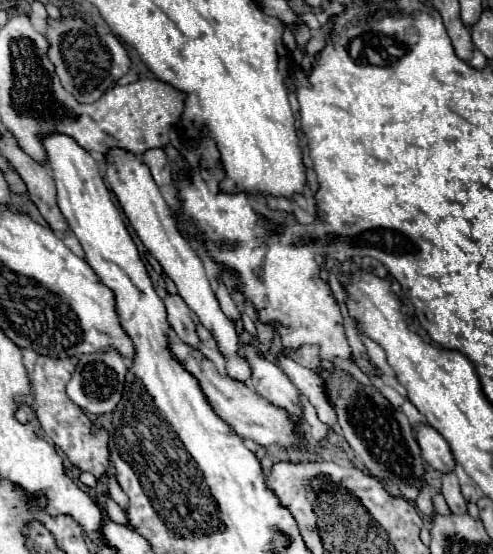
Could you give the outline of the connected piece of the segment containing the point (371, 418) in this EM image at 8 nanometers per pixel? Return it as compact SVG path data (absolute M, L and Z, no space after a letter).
M329 365L327 369L333 375L333 381L327 383L327 393L337 409L337 417L339 417L337 423L347 443L375 479L397 481L401 497L407 501L415 501L423 487L425 471L429 465L427 461L423 461L419 443L415 441L413 425L401 411L393 409L391 403L381 395L381 391L375 389L371 383L363 385L355 381L353 375L349 375L347 371Z

